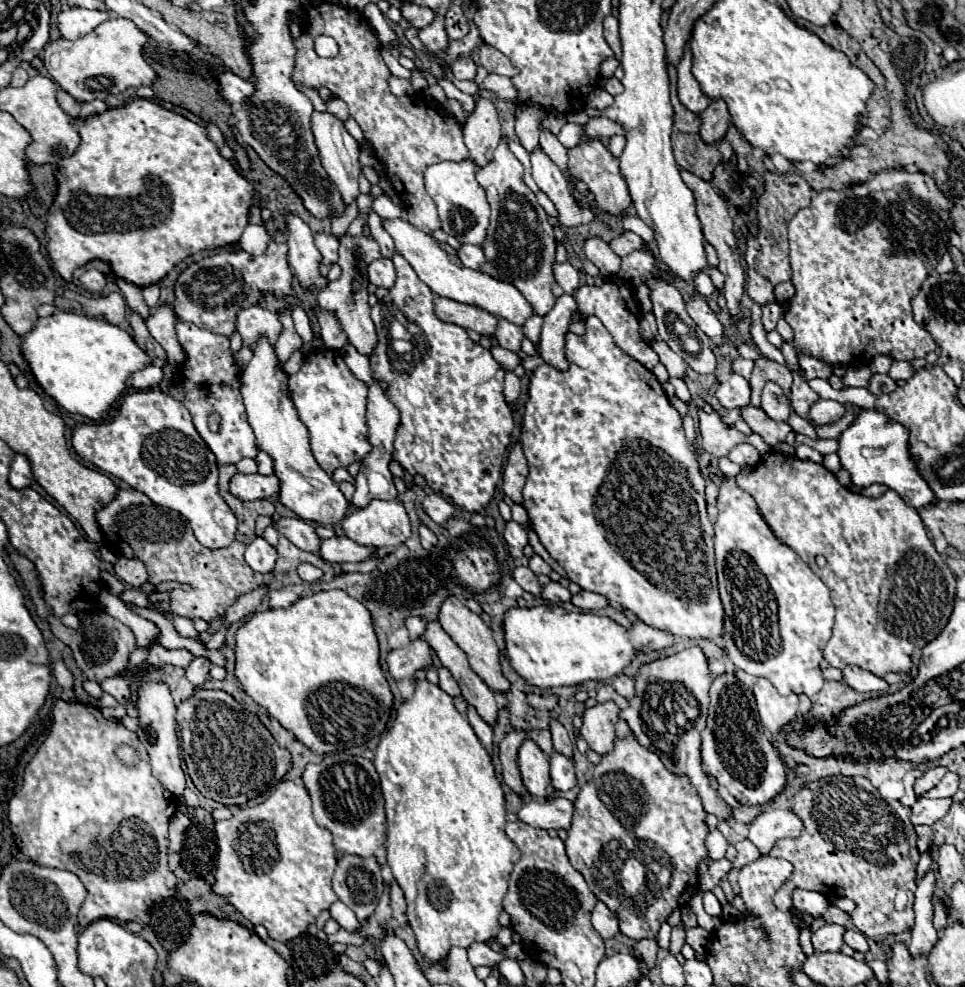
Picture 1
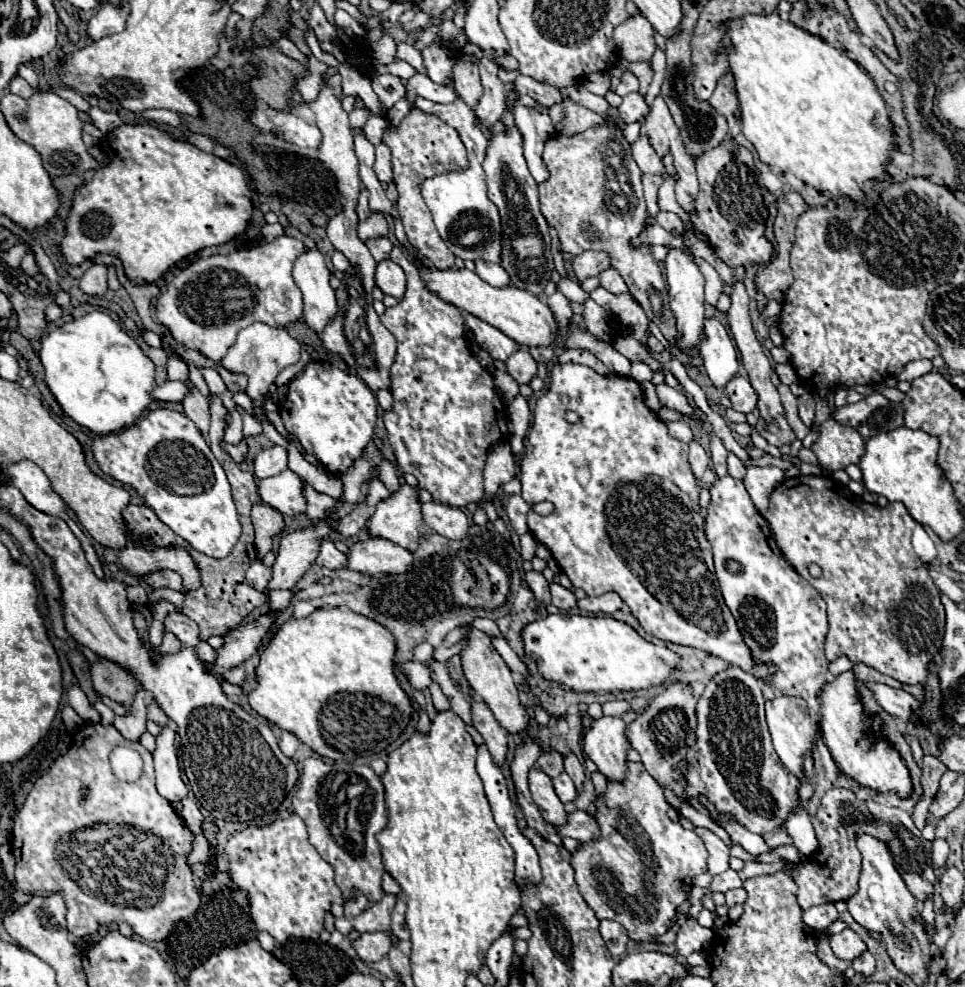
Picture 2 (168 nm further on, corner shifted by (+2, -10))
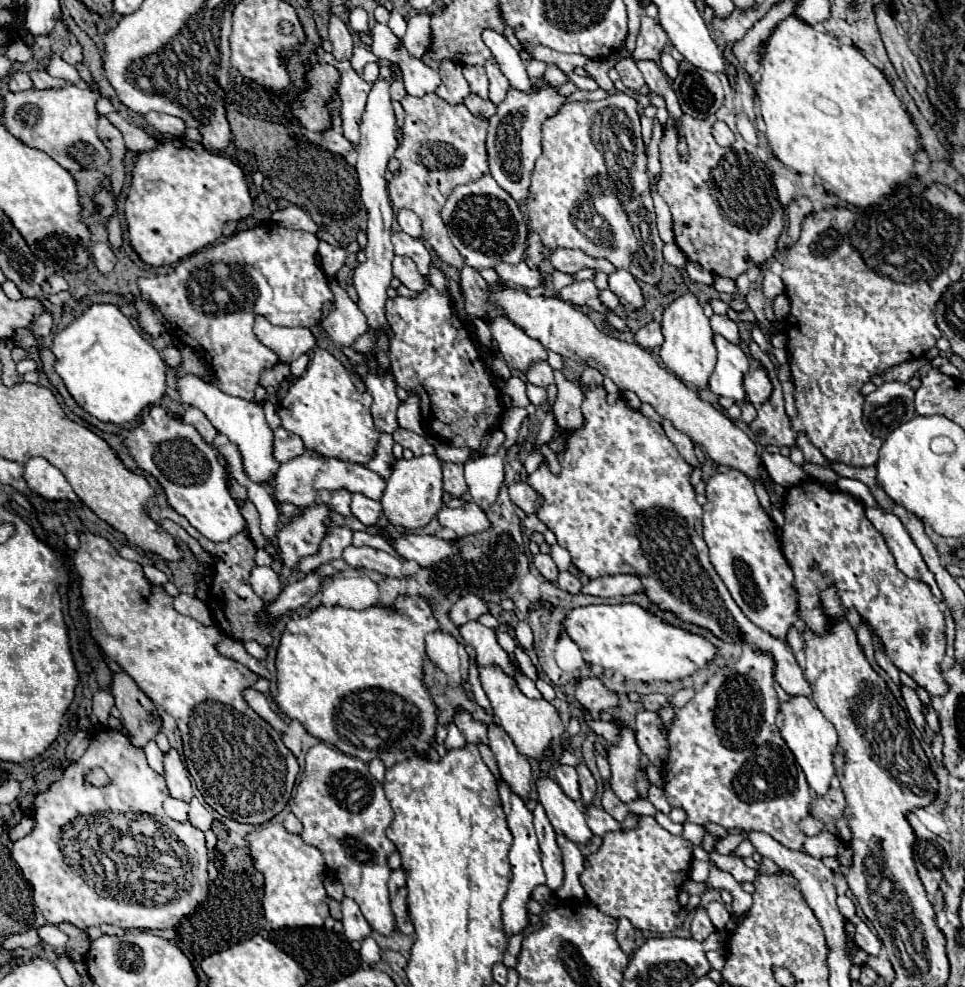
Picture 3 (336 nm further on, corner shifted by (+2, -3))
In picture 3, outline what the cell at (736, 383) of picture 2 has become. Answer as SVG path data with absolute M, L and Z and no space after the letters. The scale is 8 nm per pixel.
M750 369L748 375L744 377L744 389L746 397L752 405L762 405L770 399L772 393L772 381L768 377L766 369Z

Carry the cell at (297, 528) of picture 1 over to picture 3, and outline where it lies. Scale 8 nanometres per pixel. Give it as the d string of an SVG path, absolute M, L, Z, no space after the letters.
M346 547L344 553L342 553L342 559L356 567L356 569L374 569L386 577L396 577L396 579L402 579L402 577L408 577L402 573L402 561L398 561L396 557L384 553L384 551L378 551L378 549L372 549L372 547Z

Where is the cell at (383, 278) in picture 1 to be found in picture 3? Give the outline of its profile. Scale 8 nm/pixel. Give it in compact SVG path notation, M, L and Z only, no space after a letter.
M396 257L394 259L394 275L414 291L424 291L426 283L430 283L428 275L418 275L418 267L414 267L414 261L408 257Z

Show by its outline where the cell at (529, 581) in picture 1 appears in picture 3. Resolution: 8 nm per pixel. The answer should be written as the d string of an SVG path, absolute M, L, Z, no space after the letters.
M546 553L534 555L534 565L538 567L538 571L540 571L550 583L556 583L558 573L556 573L556 565L554 565L554 561L552 561L550 555L546 555Z

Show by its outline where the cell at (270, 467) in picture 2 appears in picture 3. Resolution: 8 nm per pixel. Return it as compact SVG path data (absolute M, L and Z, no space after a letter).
M278 427L274 431L274 457L280 463L286 463L298 455L302 455L306 451L302 439L290 431L286 431L284 427Z

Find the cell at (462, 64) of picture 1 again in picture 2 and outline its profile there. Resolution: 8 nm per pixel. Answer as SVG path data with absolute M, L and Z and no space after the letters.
M458 62L454 66L454 88L470 108L476 106L482 96L482 84L474 62Z

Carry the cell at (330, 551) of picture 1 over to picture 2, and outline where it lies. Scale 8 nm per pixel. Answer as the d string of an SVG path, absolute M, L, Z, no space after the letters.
M368 538L364 542L356 542L348 552L346 552L346 568L348 570L356 570L356 572L362 572L362 574L370 574L370 576L376 576L380 572L384 574L402 574L410 568L412 564L412 554L388 540L382 540L382 538Z

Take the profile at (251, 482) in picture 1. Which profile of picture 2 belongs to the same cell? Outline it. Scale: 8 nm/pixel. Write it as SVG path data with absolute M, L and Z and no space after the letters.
M284 470L278 476L258 482L258 494L264 504L276 508L282 514L302 514L306 500L302 496L302 480L292 470Z

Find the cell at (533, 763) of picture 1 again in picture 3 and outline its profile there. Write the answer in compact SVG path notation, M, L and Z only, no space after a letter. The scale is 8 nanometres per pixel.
M540 777L536 787L540 803L544 805L554 831L564 833L576 845L588 845L592 839L592 831L586 825L584 811L580 811L576 803L564 795L554 779Z

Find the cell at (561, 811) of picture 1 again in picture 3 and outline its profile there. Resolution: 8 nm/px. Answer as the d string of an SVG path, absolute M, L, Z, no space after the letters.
M588 807L588 811L586 811L586 823L588 823L590 831L594 835L600 835L600 837L606 831L618 831L618 829L622 829L622 825L612 815L608 815L604 809L598 809L598 807Z

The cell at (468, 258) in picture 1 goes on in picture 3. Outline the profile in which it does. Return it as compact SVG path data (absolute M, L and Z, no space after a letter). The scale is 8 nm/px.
M524 261L518 265L502 263L496 267L498 275L514 287L540 287L546 285L546 277L538 267L528 267Z

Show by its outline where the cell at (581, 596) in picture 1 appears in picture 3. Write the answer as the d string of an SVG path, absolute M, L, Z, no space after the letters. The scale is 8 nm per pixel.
M608 575L602 579L590 579L588 585L582 587L582 593L596 597L620 597L642 591L642 583L636 575Z

